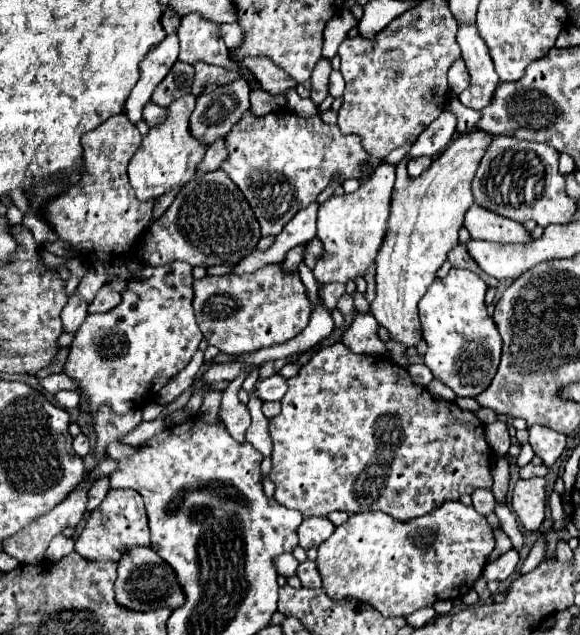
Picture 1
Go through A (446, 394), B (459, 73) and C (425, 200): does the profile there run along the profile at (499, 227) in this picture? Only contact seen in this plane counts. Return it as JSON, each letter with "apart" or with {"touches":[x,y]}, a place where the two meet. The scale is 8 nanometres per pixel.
{"A":"apart","B":"apart","C":{"touches":[466,211]}}

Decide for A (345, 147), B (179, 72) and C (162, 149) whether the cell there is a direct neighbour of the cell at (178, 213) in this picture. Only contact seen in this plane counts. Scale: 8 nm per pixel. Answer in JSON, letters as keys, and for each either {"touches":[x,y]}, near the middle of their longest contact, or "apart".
{"A":{"touches":[245,199]},"B":"apart","C":{"touches":[190,179]}}

